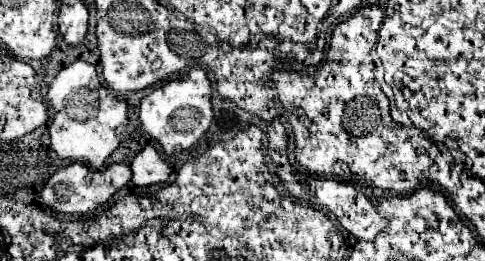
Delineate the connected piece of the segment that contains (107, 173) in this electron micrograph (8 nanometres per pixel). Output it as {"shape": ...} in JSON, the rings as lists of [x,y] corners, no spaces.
{"shape":[[[74,162],[50,176],[50,180],[40,190],[40,200],[54,212],[84,216],[84,214],[92,214],[98,206],[102,206],[114,192],[118,192],[124,184],[128,184],[128,180],[130,180],[130,168],[124,164],[112,164],[110,168],[98,172],[98,170],[90,170],[80,162]]]}

